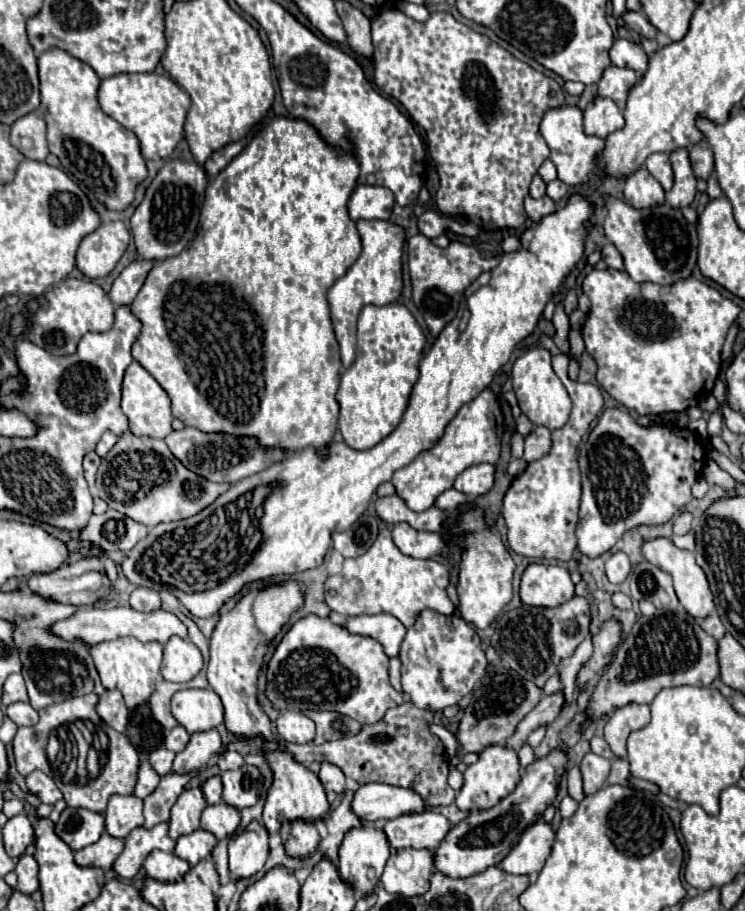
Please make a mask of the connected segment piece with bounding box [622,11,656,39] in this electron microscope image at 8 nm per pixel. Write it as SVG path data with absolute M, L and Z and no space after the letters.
M624 11L624 15L622 15L622 19L626 21L626 25L632 29L632 31L636 31L638 35L642 35L642 37L656 37L656 29L652 27L652 23L646 19L646 15L644 13L634 13L634 11Z

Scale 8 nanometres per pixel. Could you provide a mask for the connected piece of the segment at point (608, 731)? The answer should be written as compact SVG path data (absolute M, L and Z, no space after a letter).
M628 703L614 709L604 727L604 739L616 757L626 757L626 739L632 731L646 727L650 719L650 707L640 703Z

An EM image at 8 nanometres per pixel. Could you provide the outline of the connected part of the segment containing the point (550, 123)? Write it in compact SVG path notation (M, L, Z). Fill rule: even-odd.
M560 107L552 109L544 115L540 123L540 133L544 135L548 147L550 147L550 159L558 169L558 179L564 181L568 187L586 185L598 167L598 159L604 149L604 139L596 139L584 133L582 129L582 111L578 107Z

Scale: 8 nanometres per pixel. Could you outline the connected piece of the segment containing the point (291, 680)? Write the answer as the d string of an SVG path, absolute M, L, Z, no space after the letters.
M308 615L296 621L280 641L274 657L268 663L266 693L268 699L274 703L274 707L280 711L288 709L288 701L290 701L292 711L306 711L306 709L336 711L356 719L362 725L382 719L390 707L404 703L404 695L390 685L388 655L384 653L384 647L372 637L350 633L344 625L336 625L330 619L322 619L318 615Z

